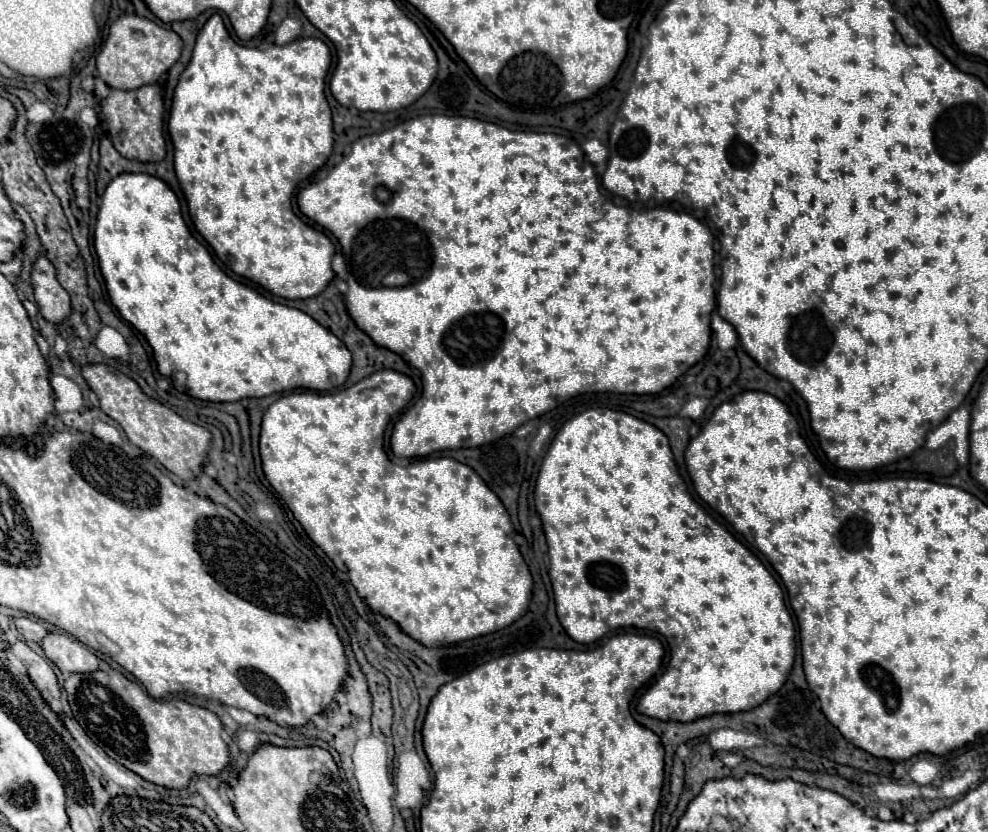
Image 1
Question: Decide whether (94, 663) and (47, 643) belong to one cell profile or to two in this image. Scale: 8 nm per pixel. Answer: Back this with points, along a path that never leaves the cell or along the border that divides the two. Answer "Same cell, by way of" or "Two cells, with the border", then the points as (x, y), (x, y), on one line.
Same cell, by way of (75, 668)

